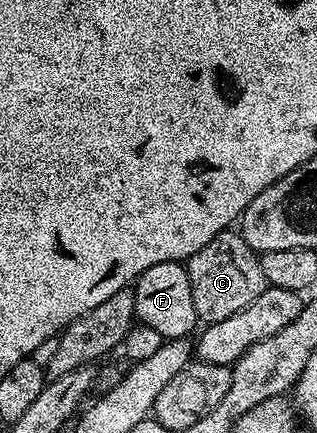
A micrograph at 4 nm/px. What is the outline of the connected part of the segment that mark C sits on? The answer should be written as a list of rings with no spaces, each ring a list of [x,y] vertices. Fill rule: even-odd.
[[[226,230],[211,238],[203,250],[199,250],[187,261],[191,298],[195,302],[197,319],[202,325],[223,322],[231,314],[239,314],[266,288],[265,275],[258,253],[247,246],[240,231]]]

